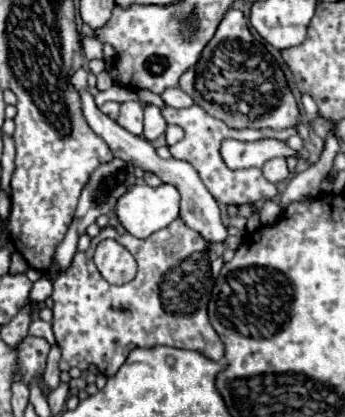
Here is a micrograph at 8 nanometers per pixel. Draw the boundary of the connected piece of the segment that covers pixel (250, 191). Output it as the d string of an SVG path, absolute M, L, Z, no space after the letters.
M166 106L162 110L162 114L164 114L168 124L178 124L186 132L186 136L178 144L168 146L172 158L192 164L194 170L198 172L200 180L204 182L204 186L210 190L210 194L218 202L228 204L228 206L242 206L246 202L260 204L264 200L272 200L278 194L276 184L270 184L262 176L260 168L244 168L244 170L226 168L222 154L220 154L220 144L226 138L234 138L234 140L242 140L242 142L254 142L254 140L260 140L260 138L266 138L266 136L272 136L272 138L278 138L278 140L284 142L288 136L296 134L296 126L284 128L284 130L272 130L272 128L242 128L242 130L238 130L238 128L230 128L228 124L222 124L222 120L214 120L214 116L210 116L204 108L198 108L198 106L190 106L190 108L184 108L184 110L176 110L176 108Z

